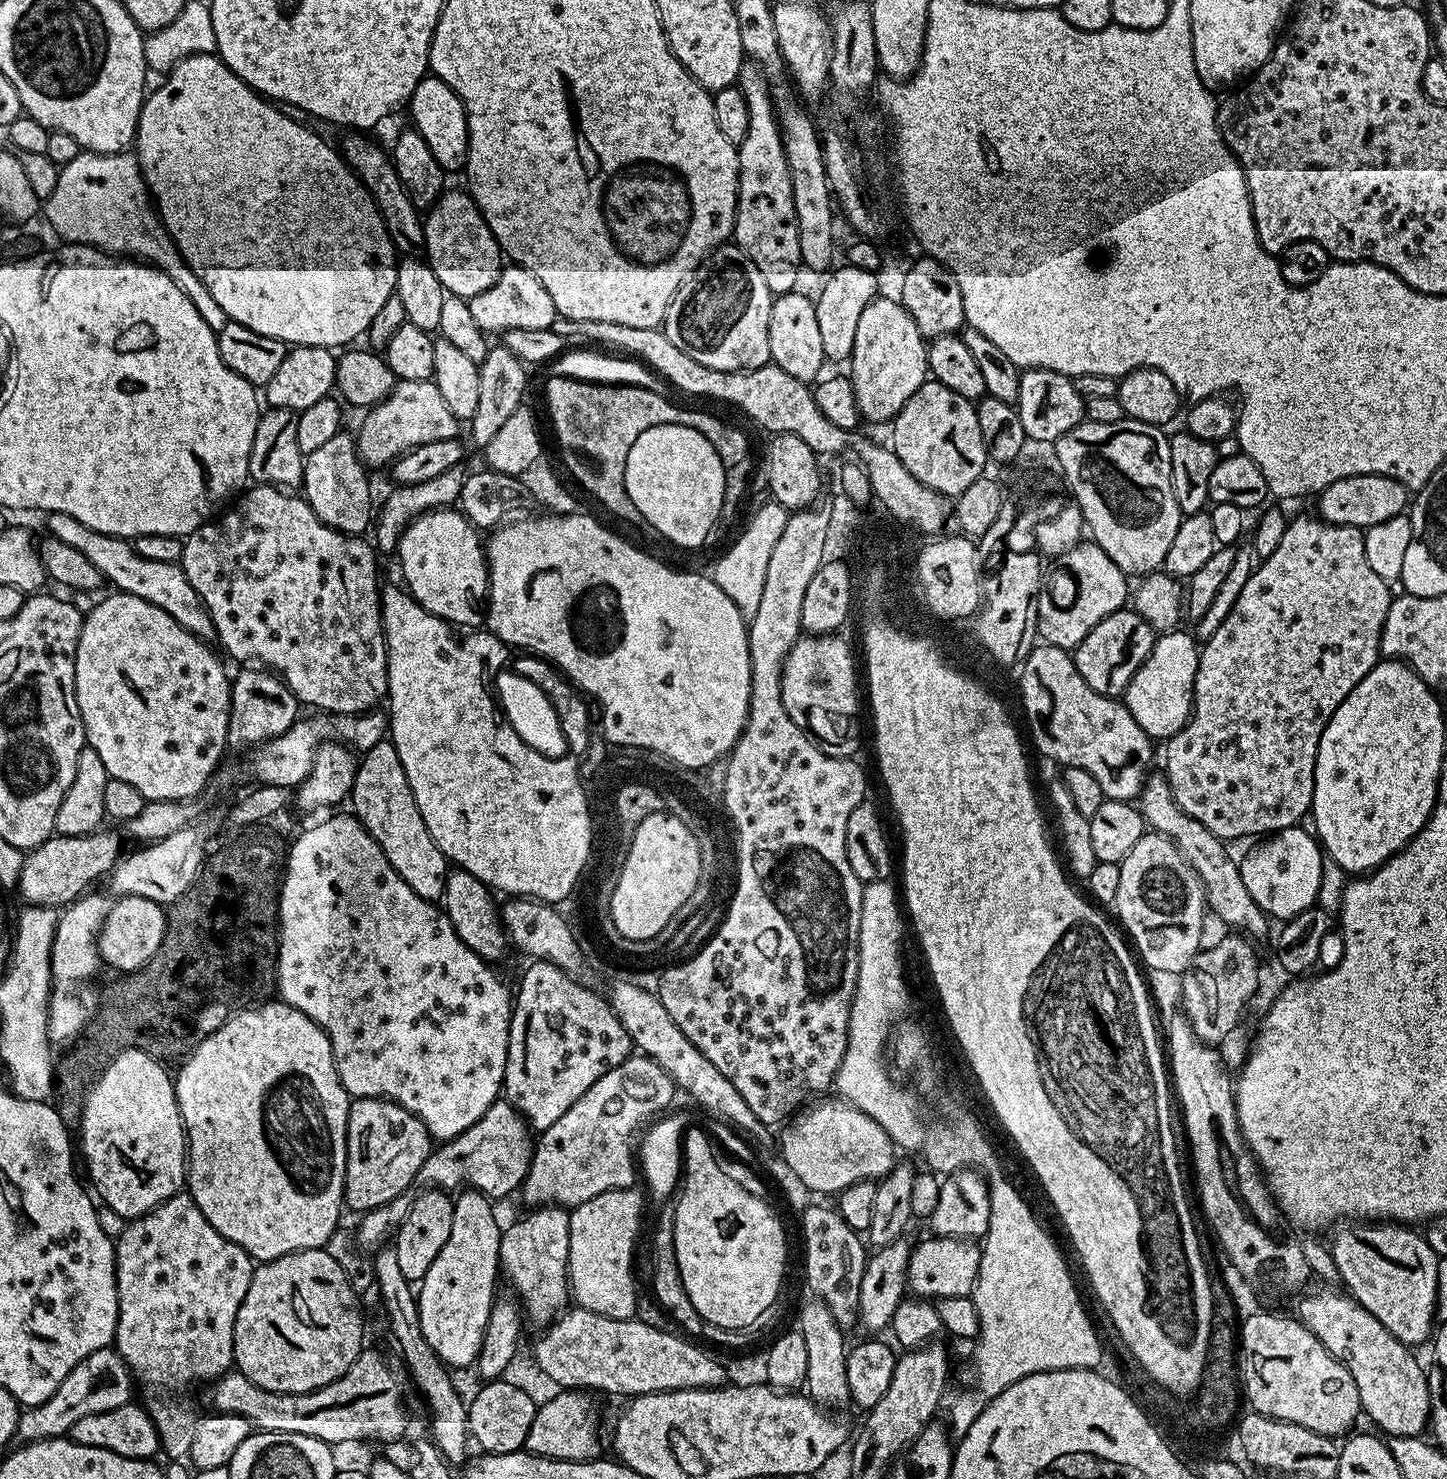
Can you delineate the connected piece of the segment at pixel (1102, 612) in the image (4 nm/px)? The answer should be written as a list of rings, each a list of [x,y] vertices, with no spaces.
[[[1094,542],[1075,544],[1064,553],[1062,563],[1076,579],[1076,597],[1069,608],[1063,608],[1056,604],[1048,590],[1041,590],[1036,596],[1036,630],[1043,643],[1074,650],[1082,642],[1082,638],[1086,638],[1086,634],[1090,634],[1090,630],[1094,630],[1094,626],[1102,622],[1102,618],[1120,611],[1129,603],[1130,580],[1122,570],[1118,570],[1118,566],[1114,566],[1110,554],[1106,554],[1106,550],[1102,550]]]

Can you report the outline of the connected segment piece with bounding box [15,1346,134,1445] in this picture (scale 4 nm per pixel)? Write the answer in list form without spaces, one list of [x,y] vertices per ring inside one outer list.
[[[115,1347],[94,1350],[84,1360],[76,1361],[74,1370],[70,1370],[70,1374],[62,1378],[58,1390],[50,1398],[46,1398],[38,1406],[21,1411],[15,1439],[25,1445],[39,1440],[67,1437],[78,1418],[86,1418],[86,1414],[102,1414],[129,1403],[133,1399],[132,1384],[134,1385],[134,1377],[128,1369],[128,1363],[116,1353]]]

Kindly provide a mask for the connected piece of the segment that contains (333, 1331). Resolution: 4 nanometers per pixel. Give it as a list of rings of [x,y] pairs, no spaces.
[[[307,1248],[257,1263],[250,1290],[234,1318],[235,1371],[271,1392],[313,1392],[334,1382],[358,1359],[364,1344],[364,1316],[344,1268],[324,1248]]]

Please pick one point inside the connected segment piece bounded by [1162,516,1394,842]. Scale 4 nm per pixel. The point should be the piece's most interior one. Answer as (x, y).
(1306, 629)

